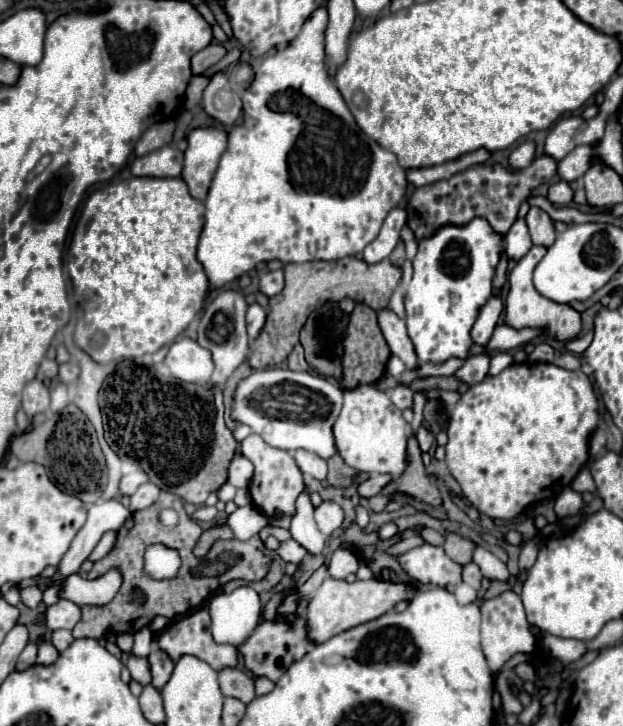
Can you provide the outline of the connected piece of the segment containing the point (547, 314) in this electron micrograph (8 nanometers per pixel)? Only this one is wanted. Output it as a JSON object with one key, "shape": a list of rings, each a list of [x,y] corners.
{"shape":[[[533,246],[519,262],[517,266],[511,270],[511,276],[509,276],[509,282],[511,282],[511,288],[509,288],[509,294],[507,294],[507,322],[509,326],[513,328],[545,328],[547,334],[555,336],[557,340],[571,340],[575,338],[579,332],[581,332],[581,314],[575,312],[571,306],[567,304],[555,304],[553,300],[547,300],[543,298],[535,286],[533,286],[533,268],[535,264],[539,264],[539,260],[545,256],[547,248],[543,246]]]}

